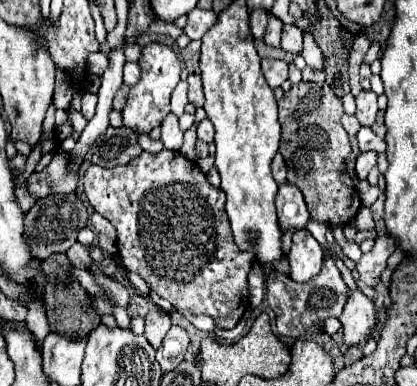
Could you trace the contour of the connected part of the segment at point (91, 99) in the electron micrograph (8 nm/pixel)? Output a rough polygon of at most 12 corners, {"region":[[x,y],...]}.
{"region":[[90,91],[82,95],[82,115],[94,115],[98,95]]}

